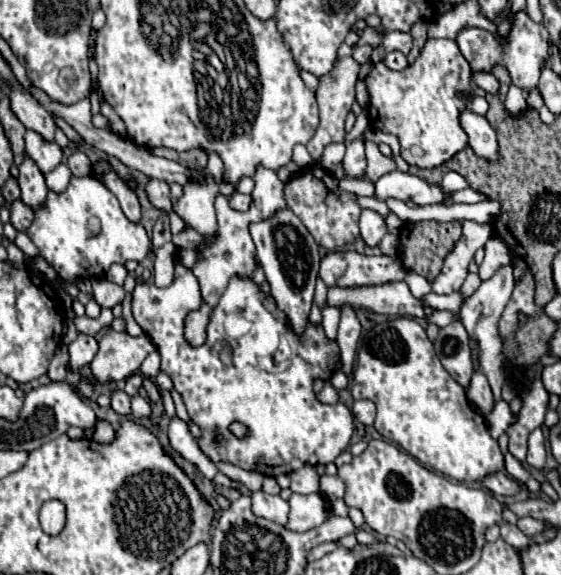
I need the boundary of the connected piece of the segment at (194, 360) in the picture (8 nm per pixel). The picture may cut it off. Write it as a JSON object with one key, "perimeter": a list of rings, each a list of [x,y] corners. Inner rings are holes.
{"perimeter":[[[176,261],[174,267],[178,267],[178,271],[170,287],[158,289],[148,283],[136,285],[132,315],[158,347],[162,371],[172,377],[174,389],[182,395],[188,415],[202,429],[202,437],[198,439],[200,449],[214,463],[228,461],[242,469],[272,477],[292,473],[302,465],[332,463],[350,445],[354,417],[341,402],[322,405],[316,401],[312,383],[314,379],[332,377],[334,365],[340,359],[338,343],[324,335],[322,325],[310,321],[302,335],[290,331],[288,319],[278,309],[272,295],[266,295],[250,277],[232,277],[210,317],[208,341],[200,347],[190,347],[184,339],[184,317],[188,309],[200,307],[198,281],[192,269],[184,267],[180,261]],[[228,313],[236,313],[250,321],[250,331],[242,337],[228,337],[224,329]],[[280,337],[288,339],[290,357],[282,371],[274,371],[273,354],[278,350]],[[232,421],[248,425],[250,435],[246,439],[234,437],[228,429]],[[216,437],[220,437],[220,441],[216,441]]]}

